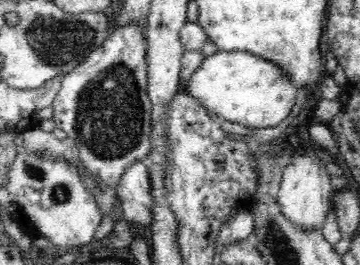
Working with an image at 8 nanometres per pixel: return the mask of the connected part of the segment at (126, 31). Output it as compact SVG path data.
M134 23L120 25L98 51L62 77L52 105L56 127L68 133L66 141L74 145L80 163L110 189L118 189L126 169L152 153L154 105L148 95L148 59L144 49L142 29Z

